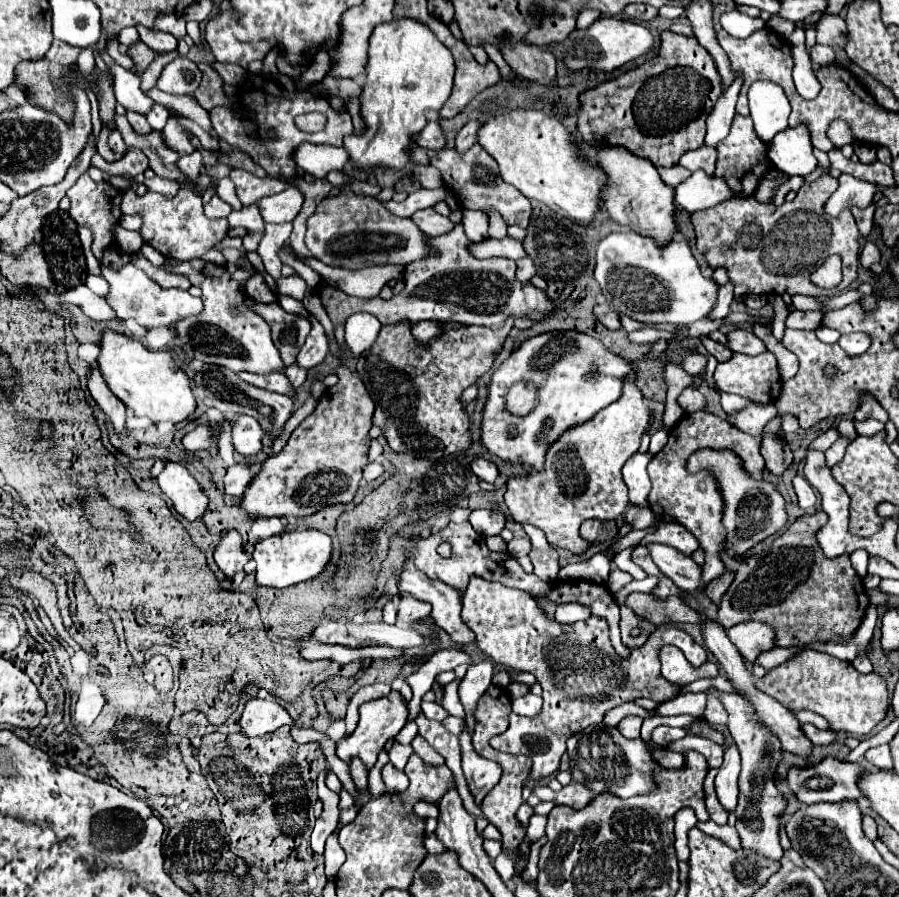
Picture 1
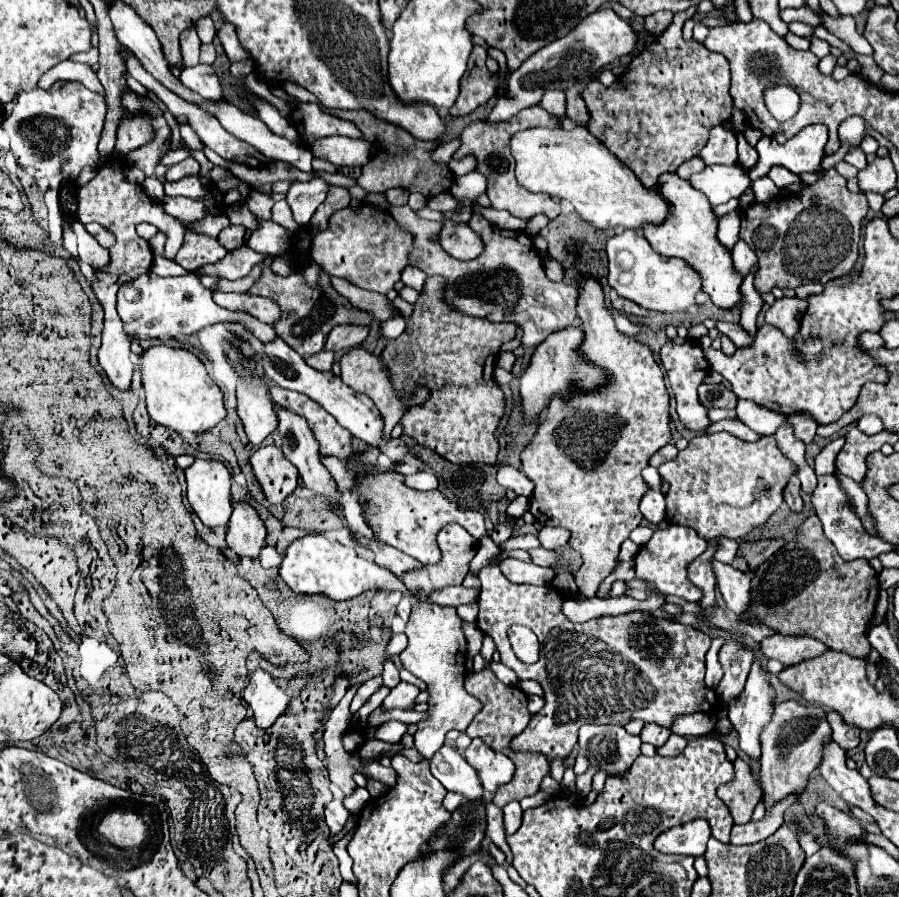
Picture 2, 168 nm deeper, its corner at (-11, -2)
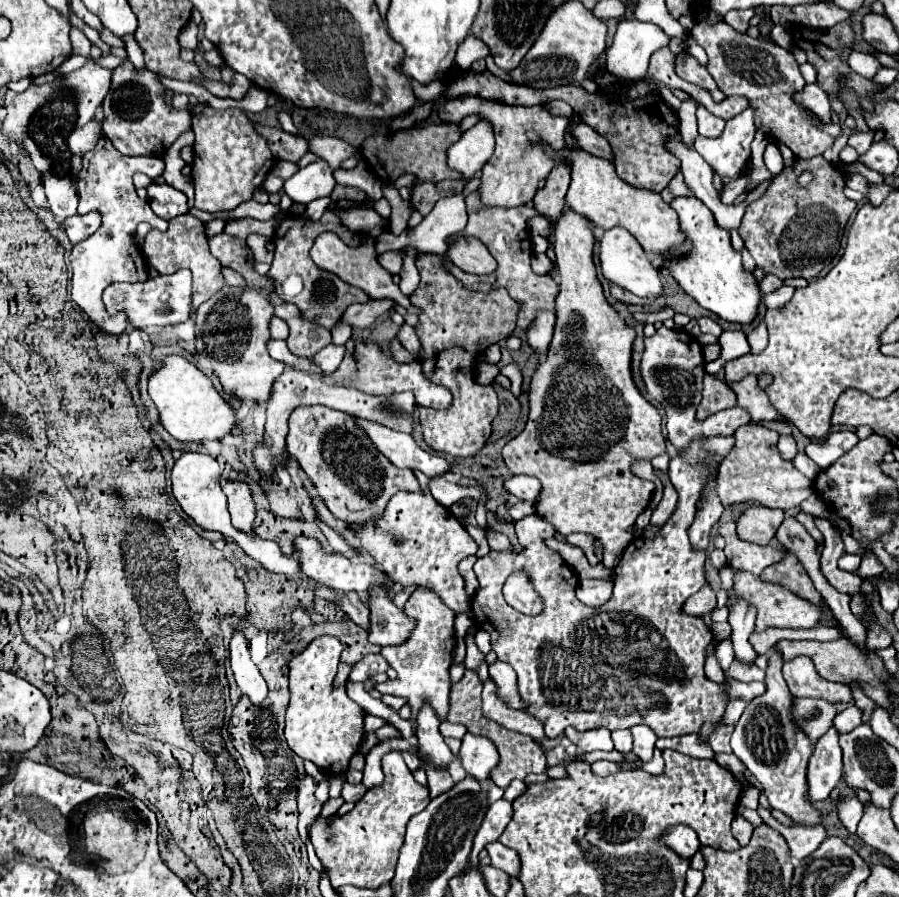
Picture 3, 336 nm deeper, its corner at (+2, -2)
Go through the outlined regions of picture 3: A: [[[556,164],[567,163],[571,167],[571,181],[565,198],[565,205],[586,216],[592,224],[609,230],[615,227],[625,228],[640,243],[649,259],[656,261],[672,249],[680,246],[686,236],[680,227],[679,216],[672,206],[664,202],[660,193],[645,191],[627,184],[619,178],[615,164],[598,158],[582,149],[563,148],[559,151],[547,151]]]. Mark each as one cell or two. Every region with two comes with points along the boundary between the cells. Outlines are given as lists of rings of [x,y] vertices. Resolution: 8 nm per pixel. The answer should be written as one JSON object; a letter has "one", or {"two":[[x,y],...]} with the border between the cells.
{"A":"one"}

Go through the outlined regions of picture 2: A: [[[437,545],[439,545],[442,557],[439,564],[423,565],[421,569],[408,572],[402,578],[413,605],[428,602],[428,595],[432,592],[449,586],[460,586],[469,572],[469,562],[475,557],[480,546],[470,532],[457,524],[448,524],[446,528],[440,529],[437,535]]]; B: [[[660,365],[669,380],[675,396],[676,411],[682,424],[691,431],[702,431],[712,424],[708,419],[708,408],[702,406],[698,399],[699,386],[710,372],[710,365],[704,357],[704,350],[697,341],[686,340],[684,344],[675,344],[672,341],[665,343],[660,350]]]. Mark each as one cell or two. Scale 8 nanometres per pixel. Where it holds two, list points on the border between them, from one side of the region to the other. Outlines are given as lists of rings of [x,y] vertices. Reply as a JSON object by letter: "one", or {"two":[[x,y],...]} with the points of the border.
{"A":"one","B":"one"}

